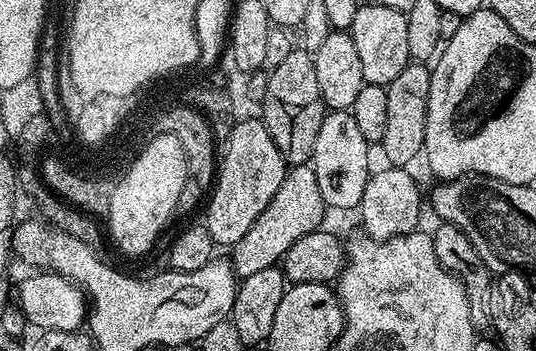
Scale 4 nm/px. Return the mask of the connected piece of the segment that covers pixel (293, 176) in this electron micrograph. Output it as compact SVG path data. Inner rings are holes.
M310 163L288 167L280 189L277 194L273 194L273 202L261 210L261 218L249 226L245 238L230 245L229 263L236 277L242 278L276 267L293 242L321 228L323 212L325 213L325 205L321 189L317 187L317 174L311 169Z

